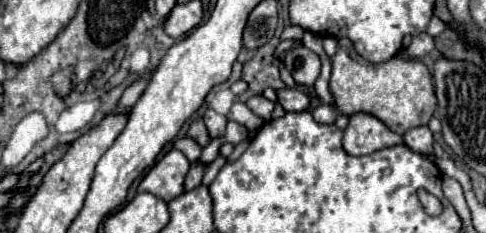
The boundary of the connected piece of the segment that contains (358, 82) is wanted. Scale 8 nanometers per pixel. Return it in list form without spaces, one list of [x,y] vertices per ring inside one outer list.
[[[344,38],[338,40],[338,50],[332,56],[330,92],[334,96],[332,106],[342,116],[354,116],[358,112],[372,114],[396,134],[404,134],[414,126],[428,124],[436,110],[432,78],[422,62],[416,62],[412,58],[402,60],[394,56],[390,62],[370,64],[352,48],[352,42]]]

